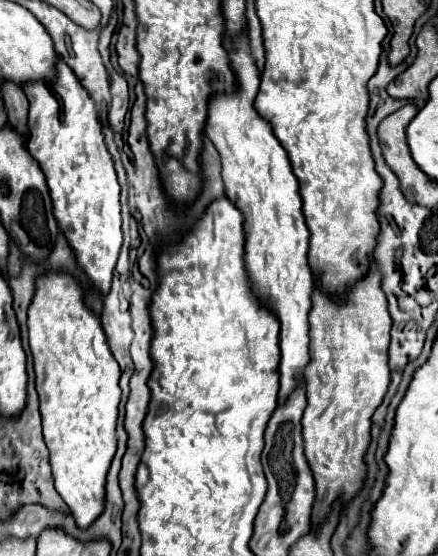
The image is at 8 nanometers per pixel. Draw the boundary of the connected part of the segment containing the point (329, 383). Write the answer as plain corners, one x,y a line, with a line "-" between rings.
372,264
368,274
368,284
360,280
350,292
344,304
338,304
334,298
326,296
316,288
312,296
312,312
310,312
310,364
304,372
306,376
306,398
308,406
302,416
302,436
304,436
304,452
306,460
314,472
316,482
316,500
312,506
312,530
320,528
326,522
328,512
332,510
336,500
342,500
342,512
346,504
362,490
366,480
366,450
370,446
370,428
372,414
382,404
382,398
390,384
390,368
388,368
388,342
390,342
390,326
392,318
388,314
386,296
380,286
378,266

